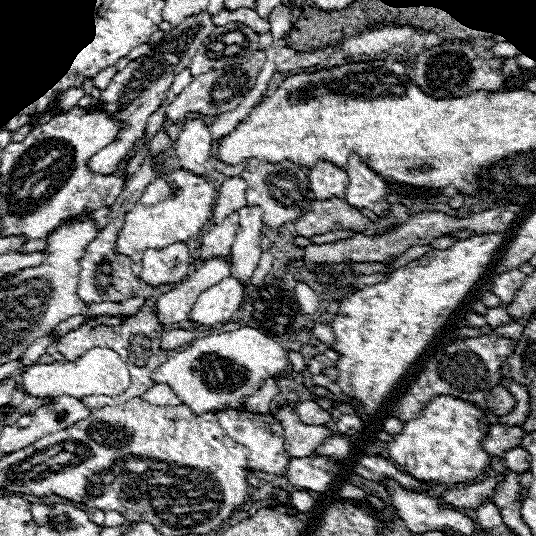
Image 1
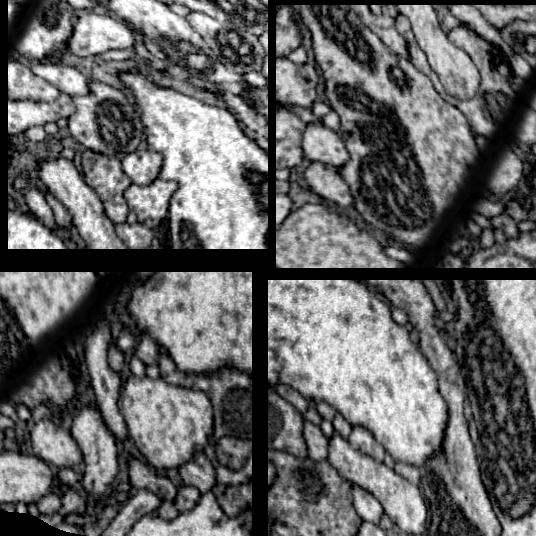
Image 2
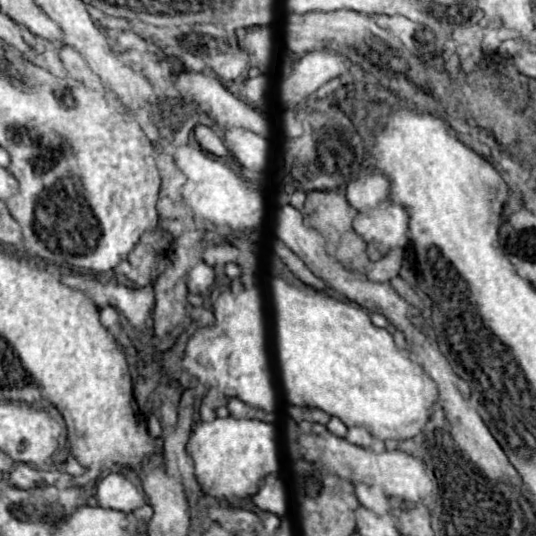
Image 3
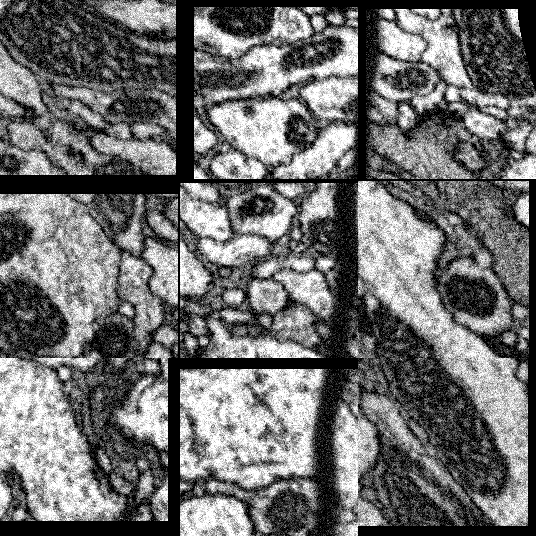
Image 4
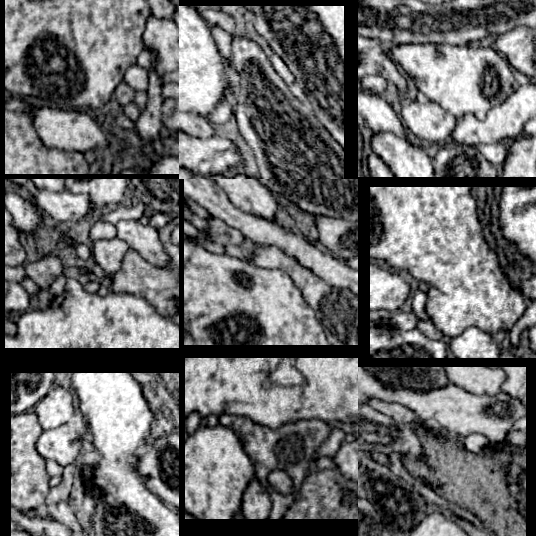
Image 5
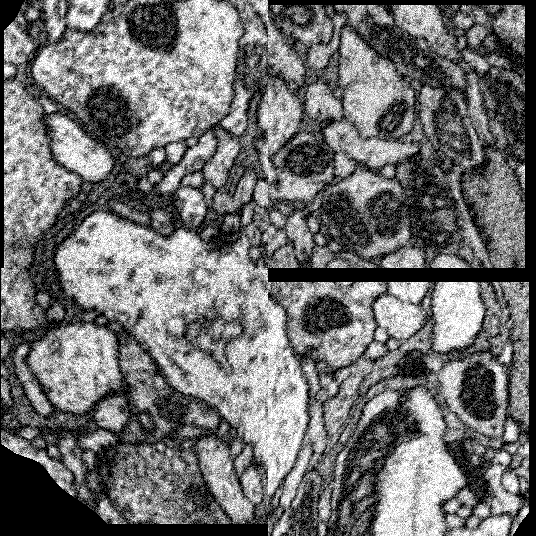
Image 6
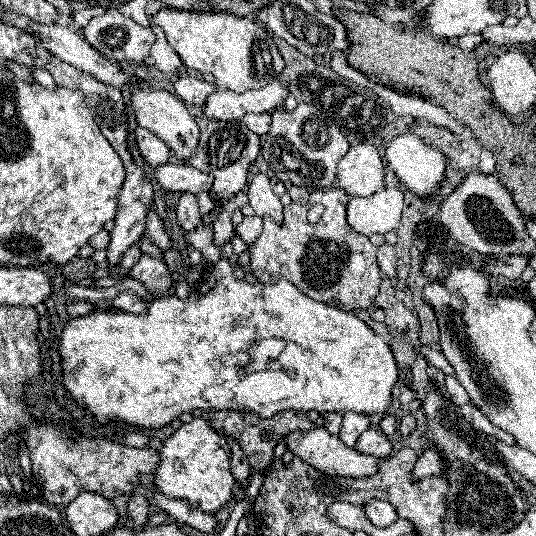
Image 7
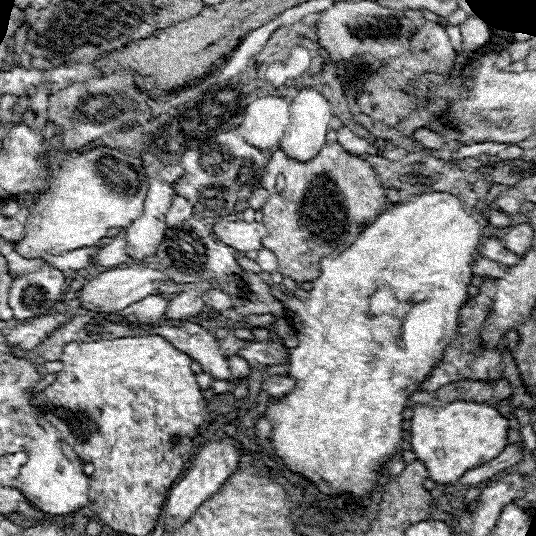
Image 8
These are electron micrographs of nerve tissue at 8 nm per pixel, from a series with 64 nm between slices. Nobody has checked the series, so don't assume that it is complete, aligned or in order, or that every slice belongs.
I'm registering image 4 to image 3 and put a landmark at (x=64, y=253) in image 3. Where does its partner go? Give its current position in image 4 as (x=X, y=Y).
(x=26, y=344)

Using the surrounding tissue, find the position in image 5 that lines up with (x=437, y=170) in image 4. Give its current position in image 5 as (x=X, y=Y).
(x=497, y=499)

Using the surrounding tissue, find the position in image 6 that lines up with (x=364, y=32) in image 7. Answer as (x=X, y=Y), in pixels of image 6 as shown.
(x=485, y=156)

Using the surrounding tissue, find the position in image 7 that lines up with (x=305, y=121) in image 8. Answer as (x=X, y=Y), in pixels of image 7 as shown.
(x=374, y=206)

